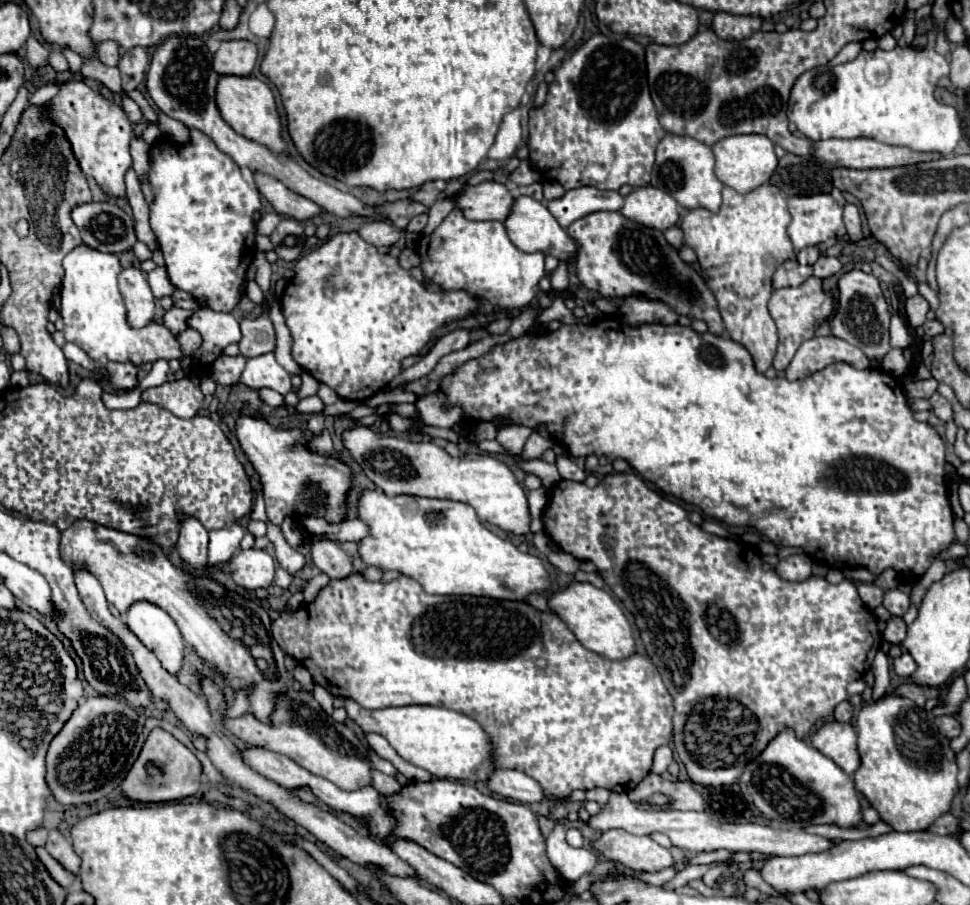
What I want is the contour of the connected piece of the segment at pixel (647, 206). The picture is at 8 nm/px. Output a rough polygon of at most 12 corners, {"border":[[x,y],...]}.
{"border":[[654,186],[632,190],[620,212],[632,222],[666,230],[678,202]]}

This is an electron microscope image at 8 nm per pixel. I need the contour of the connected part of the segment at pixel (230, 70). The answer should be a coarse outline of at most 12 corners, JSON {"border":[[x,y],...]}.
{"border":[[224,40],[214,54],[218,74],[250,76],[256,46]]}

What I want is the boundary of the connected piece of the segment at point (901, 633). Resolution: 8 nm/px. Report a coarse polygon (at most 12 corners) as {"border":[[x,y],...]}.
{"border":[[890,618],[884,640],[900,644],[906,638],[902,618]]}

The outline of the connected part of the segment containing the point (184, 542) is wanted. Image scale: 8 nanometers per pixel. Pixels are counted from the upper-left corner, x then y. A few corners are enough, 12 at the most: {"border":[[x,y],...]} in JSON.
{"border":[[182,518],[176,544],[194,570],[208,566],[208,532],[196,518]]}

